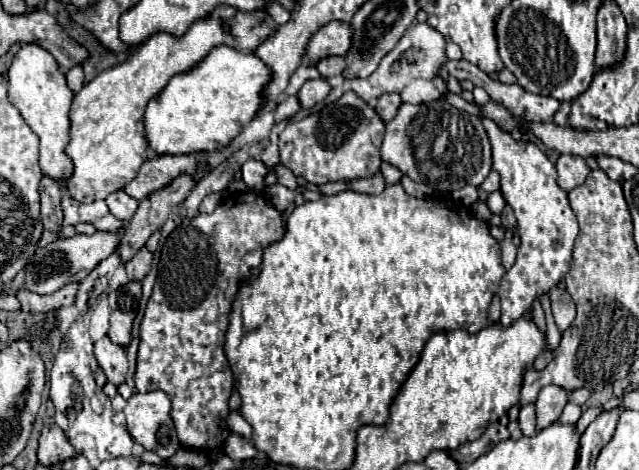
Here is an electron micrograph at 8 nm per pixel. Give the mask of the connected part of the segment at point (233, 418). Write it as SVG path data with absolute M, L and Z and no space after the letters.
M230 411L230 415L228 415L226 421L228 421L230 431L242 435L244 439L250 439L250 437L252 437L252 427L246 423L246 419L244 419L238 411Z

